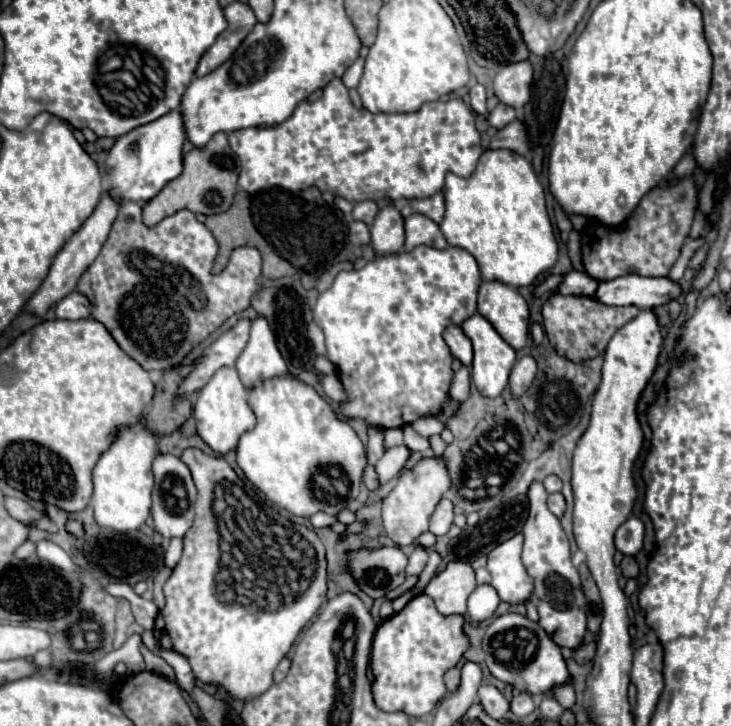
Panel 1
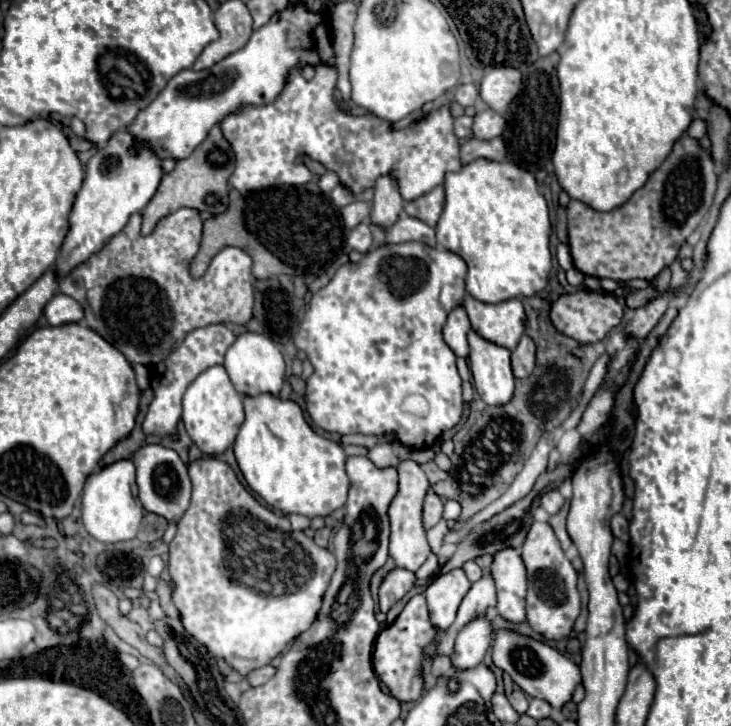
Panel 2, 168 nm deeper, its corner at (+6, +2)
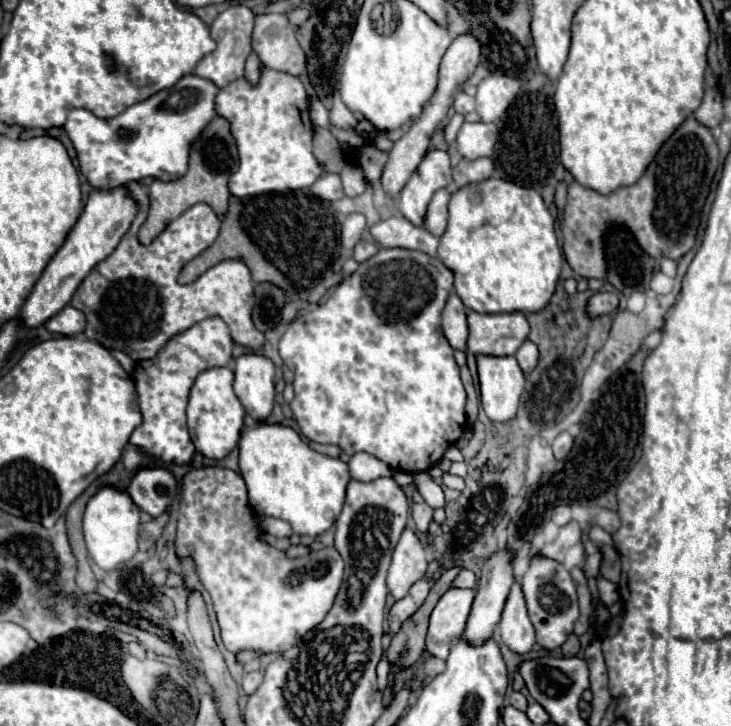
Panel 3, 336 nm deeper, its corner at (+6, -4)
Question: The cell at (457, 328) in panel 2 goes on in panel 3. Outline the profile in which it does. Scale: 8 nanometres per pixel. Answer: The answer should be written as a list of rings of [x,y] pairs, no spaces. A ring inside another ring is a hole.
[[[456,292],[448,296],[446,308],[442,312],[442,330],[454,350],[466,350],[464,344],[468,340],[468,324],[466,324],[466,306],[458,298]]]

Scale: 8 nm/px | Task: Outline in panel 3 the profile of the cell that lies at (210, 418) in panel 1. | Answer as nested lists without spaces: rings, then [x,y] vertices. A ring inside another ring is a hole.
[[[210,368],[196,378],[196,384],[190,390],[190,400],[186,408],[188,428],[196,450],[206,458],[226,458],[240,440],[240,430],[244,426],[244,408],[232,390],[232,382],[232,368]]]

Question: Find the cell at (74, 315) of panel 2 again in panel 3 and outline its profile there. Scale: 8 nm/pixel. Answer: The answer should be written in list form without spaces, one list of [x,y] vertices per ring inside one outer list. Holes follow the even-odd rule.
[[[64,306],[56,316],[52,316],[46,324],[44,324],[50,332],[58,332],[58,334],[66,334],[66,336],[74,336],[74,334],[82,334],[86,328],[86,318],[80,310],[76,310],[74,306]]]

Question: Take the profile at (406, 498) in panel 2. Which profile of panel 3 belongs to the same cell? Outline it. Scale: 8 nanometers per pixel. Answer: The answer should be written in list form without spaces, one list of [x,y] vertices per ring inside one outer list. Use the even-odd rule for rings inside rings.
[[[404,530],[392,554],[392,564],[386,576],[386,586],[394,600],[402,600],[408,594],[410,586],[424,578],[426,568],[428,560],[422,542],[412,530]]]

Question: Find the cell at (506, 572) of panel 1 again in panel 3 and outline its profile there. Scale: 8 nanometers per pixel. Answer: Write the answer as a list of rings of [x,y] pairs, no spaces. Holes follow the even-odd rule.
[[[514,582],[510,590],[510,596],[502,612],[502,620],[498,624],[498,632],[500,640],[520,656],[530,652],[534,646],[534,628],[532,622],[528,620],[524,594],[518,582]]]

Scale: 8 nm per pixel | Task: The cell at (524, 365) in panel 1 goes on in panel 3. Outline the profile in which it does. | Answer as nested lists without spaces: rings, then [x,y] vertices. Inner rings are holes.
[[[526,340],[526,342],[518,348],[518,352],[516,352],[516,360],[518,360],[520,368],[524,370],[524,374],[532,372],[532,370],[536,368],[536,364],[538,364],[538,346],[536,346],[534,342]]]

